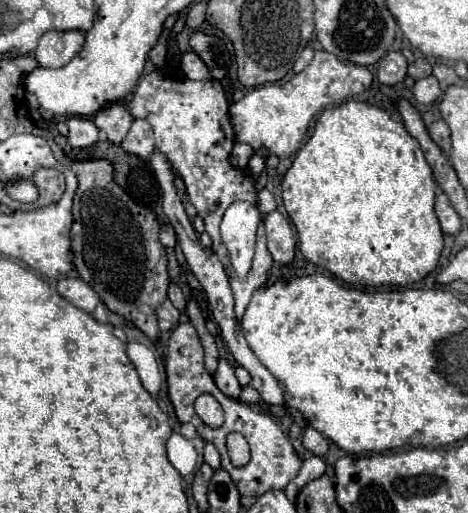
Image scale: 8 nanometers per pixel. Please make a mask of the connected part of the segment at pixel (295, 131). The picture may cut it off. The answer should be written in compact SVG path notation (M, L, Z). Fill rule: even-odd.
M316 51L314 61L300 73L296 73L286 85L258 85L246 93L240 101L230 105L230 123L236 133L236 141L250 145L254 151L266 149L284 159L294 155L316 115L326 107L340 105L350 97L362 93L372 83L372 73L366 67L340 61L328 51Z

